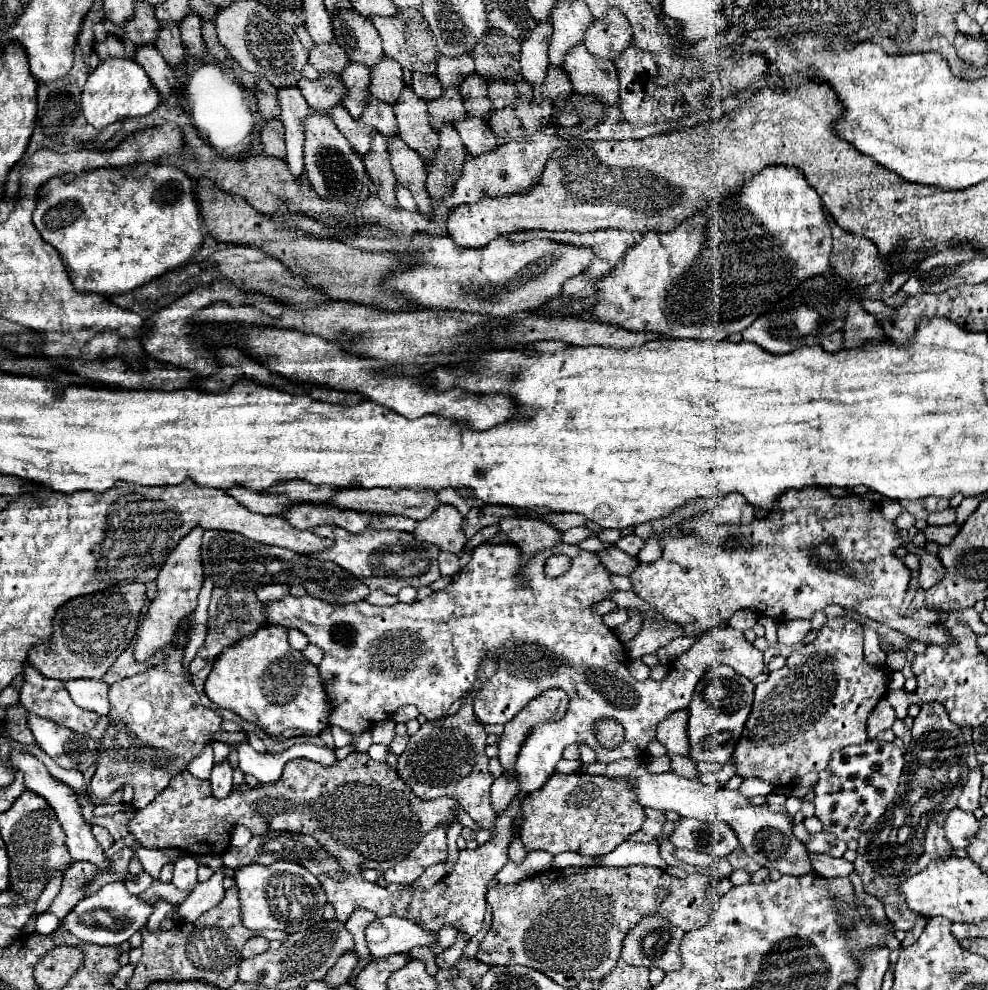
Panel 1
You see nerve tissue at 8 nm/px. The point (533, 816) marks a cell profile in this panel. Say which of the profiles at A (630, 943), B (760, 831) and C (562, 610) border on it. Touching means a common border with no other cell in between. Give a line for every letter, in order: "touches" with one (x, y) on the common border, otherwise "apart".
A: apart
B: touches (617, 778)
C: touches (542, 784)

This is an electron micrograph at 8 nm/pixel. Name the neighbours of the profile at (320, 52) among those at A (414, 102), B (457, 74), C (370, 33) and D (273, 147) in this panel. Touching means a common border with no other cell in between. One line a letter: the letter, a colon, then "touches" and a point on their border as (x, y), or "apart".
A: apart
B: apart
C: touches (343, 50)
D: apart

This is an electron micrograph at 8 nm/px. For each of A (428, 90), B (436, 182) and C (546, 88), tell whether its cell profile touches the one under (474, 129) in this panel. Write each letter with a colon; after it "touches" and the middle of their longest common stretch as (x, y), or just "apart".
A: apart
B: touches (461, 139)
C: apart

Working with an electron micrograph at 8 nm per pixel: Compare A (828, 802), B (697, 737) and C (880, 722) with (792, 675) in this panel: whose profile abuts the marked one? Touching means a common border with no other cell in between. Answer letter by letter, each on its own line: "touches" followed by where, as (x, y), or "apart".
A: touches (840, 750)
B: touches (744, 724)
C: touches (869, 714)

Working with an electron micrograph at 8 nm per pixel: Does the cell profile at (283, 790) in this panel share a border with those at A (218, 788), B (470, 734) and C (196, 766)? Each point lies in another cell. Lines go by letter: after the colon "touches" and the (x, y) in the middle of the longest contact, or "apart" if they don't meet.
A: touches (215, 796)
B: touches (422, 798)
C: touches (196, 776)

